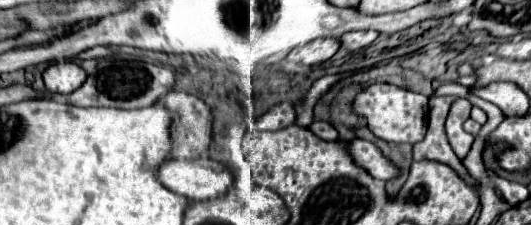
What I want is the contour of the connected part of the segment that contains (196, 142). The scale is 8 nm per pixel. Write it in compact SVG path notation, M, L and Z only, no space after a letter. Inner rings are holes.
M170 92L160 98L164 106L176 110L176 130L172 130L172 156L194 158L210 146L210 108L196 96L184 92Z

